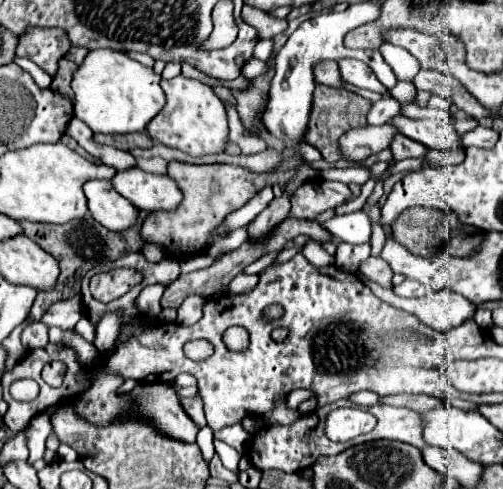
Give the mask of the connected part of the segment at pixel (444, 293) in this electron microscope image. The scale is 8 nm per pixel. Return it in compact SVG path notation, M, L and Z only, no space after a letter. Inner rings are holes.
M363 276L363 282L385 302L393 304L395 308L407 310L411 314L415 314L423 324L435 328L435 330L447 330L451 326L459 326L465 320L473 318L475 312L475 304L471 304L467 298L463 298L461 294L443 288L437 292L427 292L423 298L399 298L395 296L391 290L381 288L377 282L369 280Z

